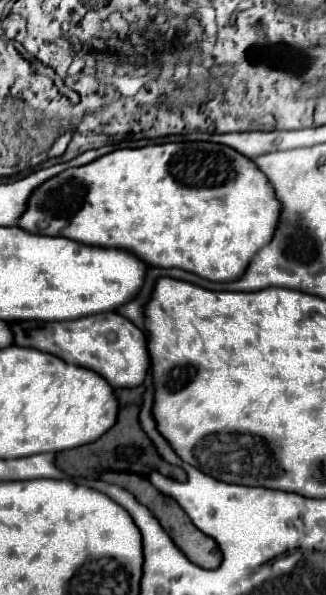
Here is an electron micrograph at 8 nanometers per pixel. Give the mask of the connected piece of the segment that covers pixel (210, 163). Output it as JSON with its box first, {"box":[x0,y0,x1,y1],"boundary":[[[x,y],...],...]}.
{"box":[16,142,278,282],"boundary":[[[176,142],[114,150],[90,164],[56,174],[30,194],[16,226],[30,234],[64,236],[86,246],[122,248],[148,266],[182,268],[212,282],[230,282],[242,276],[254,250],[270,240],[278,210],[266,176],[248,158],[214,142]]]}

